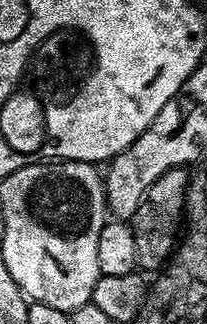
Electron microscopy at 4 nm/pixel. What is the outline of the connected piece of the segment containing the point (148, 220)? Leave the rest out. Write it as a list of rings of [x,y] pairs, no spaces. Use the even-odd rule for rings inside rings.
[[[175,167],[162,173],[162,177],[158,177],[158,181],[150,185],[147,199],[142,201],[142,205],[138,205],[132,215],[130,226],[134,233],[134,249],[138,249],[136,261],[141,268],[145,267],[145,272],[159,272],[176,249],[178,236],[182,231],[184,198],[188,192],[189,178],[189,172],[183,167]]]

